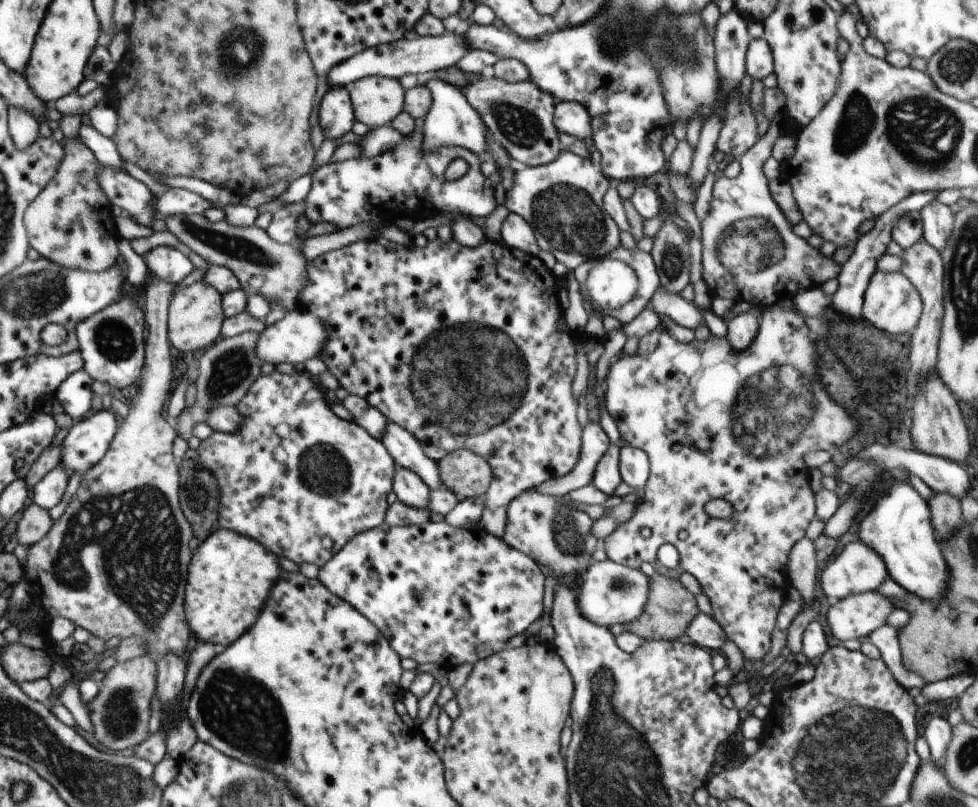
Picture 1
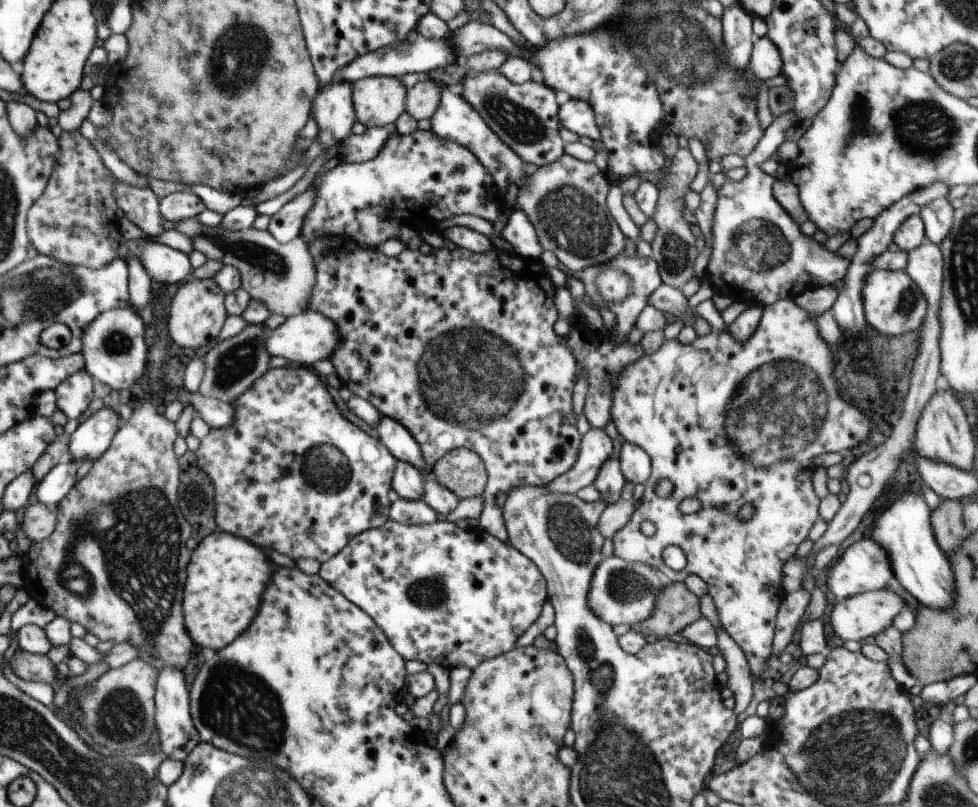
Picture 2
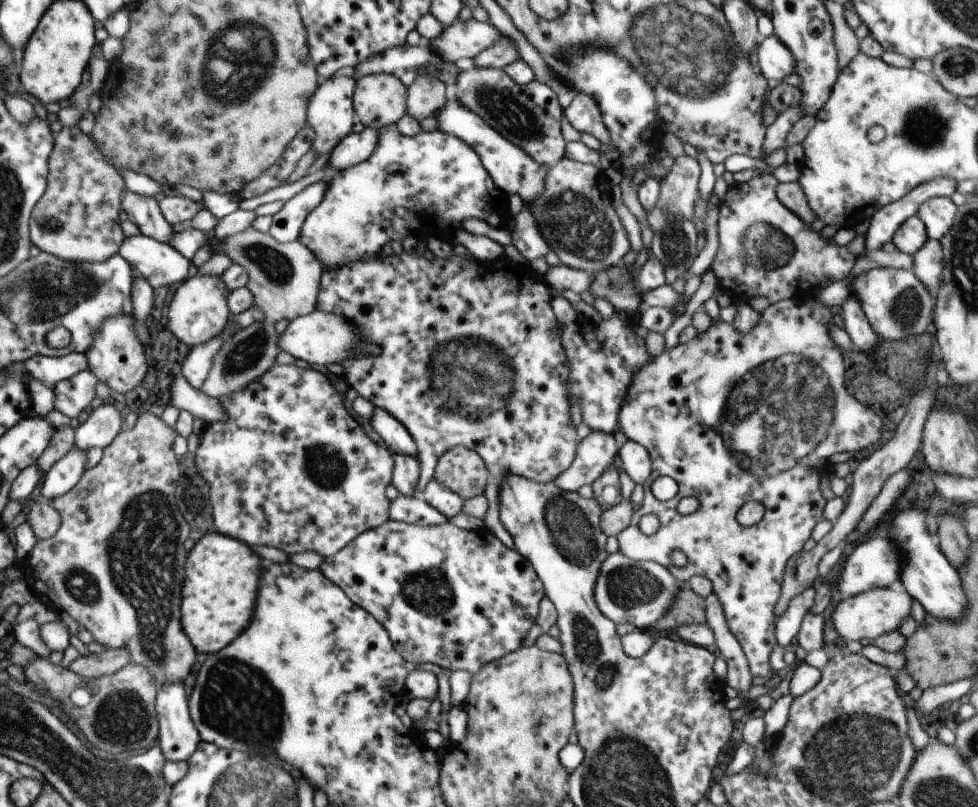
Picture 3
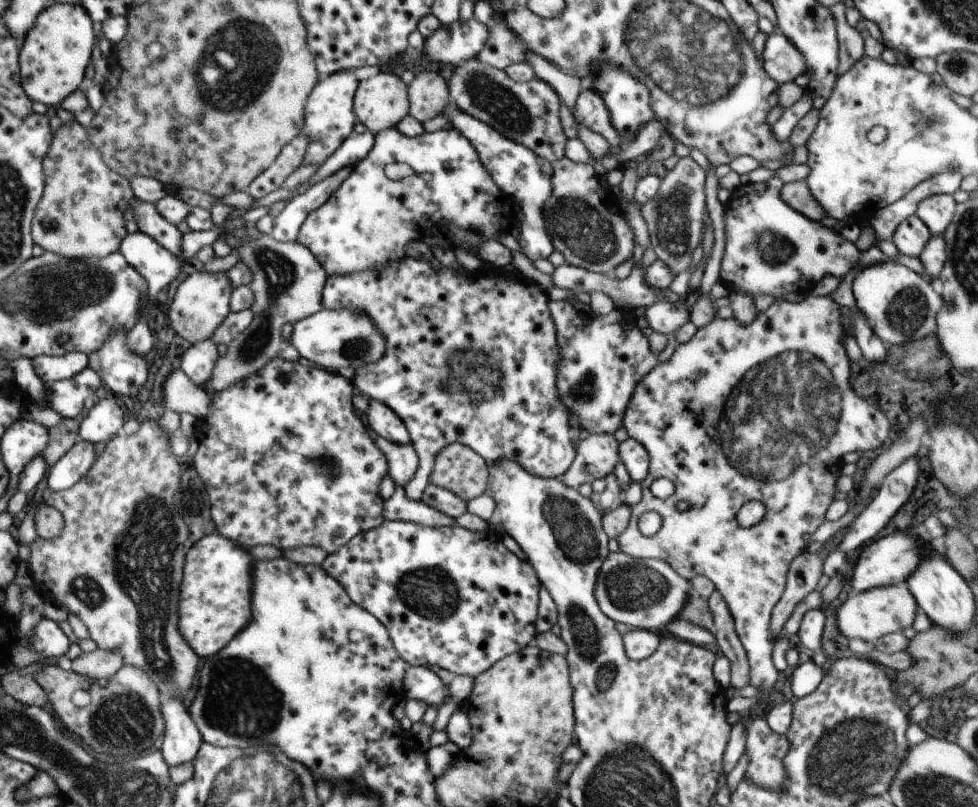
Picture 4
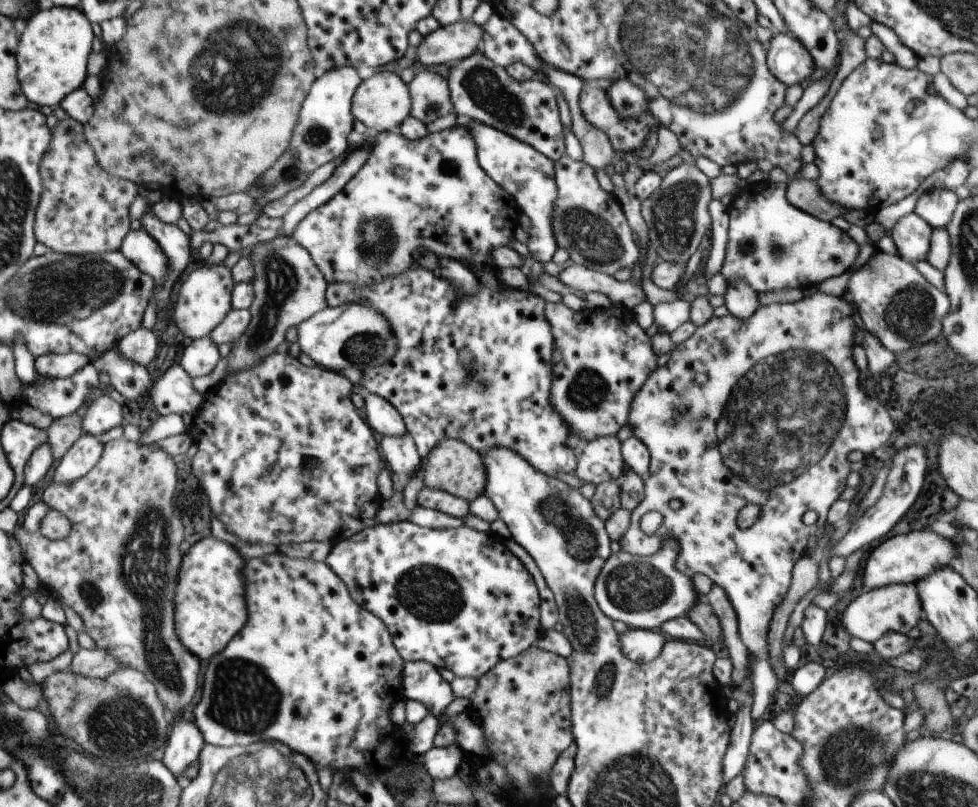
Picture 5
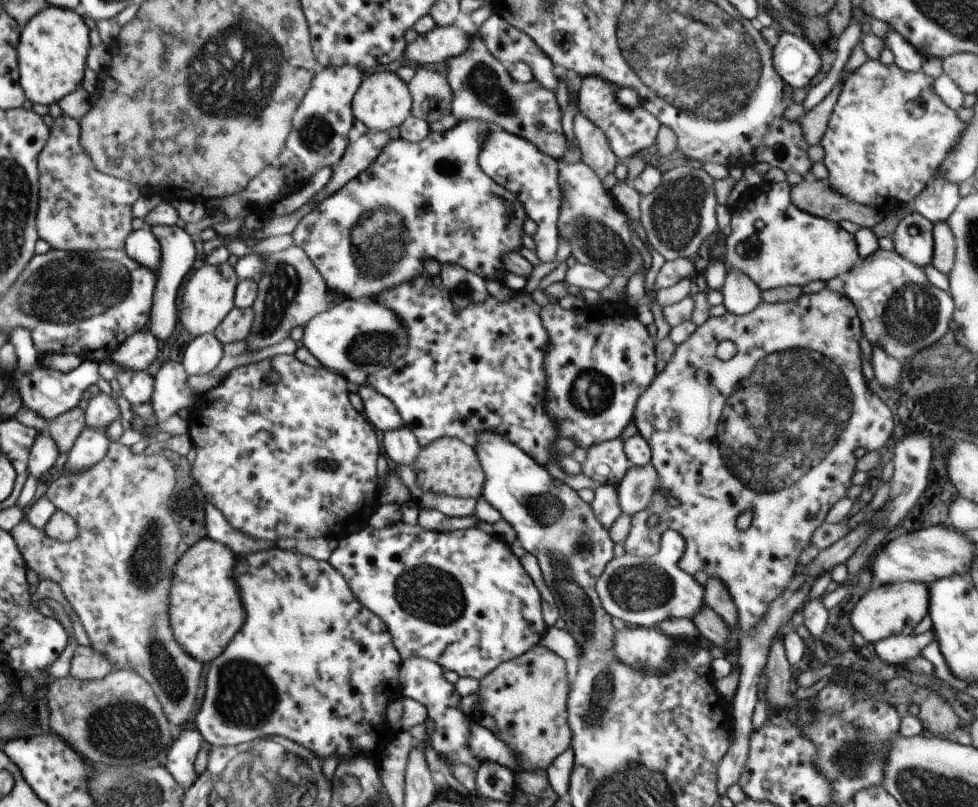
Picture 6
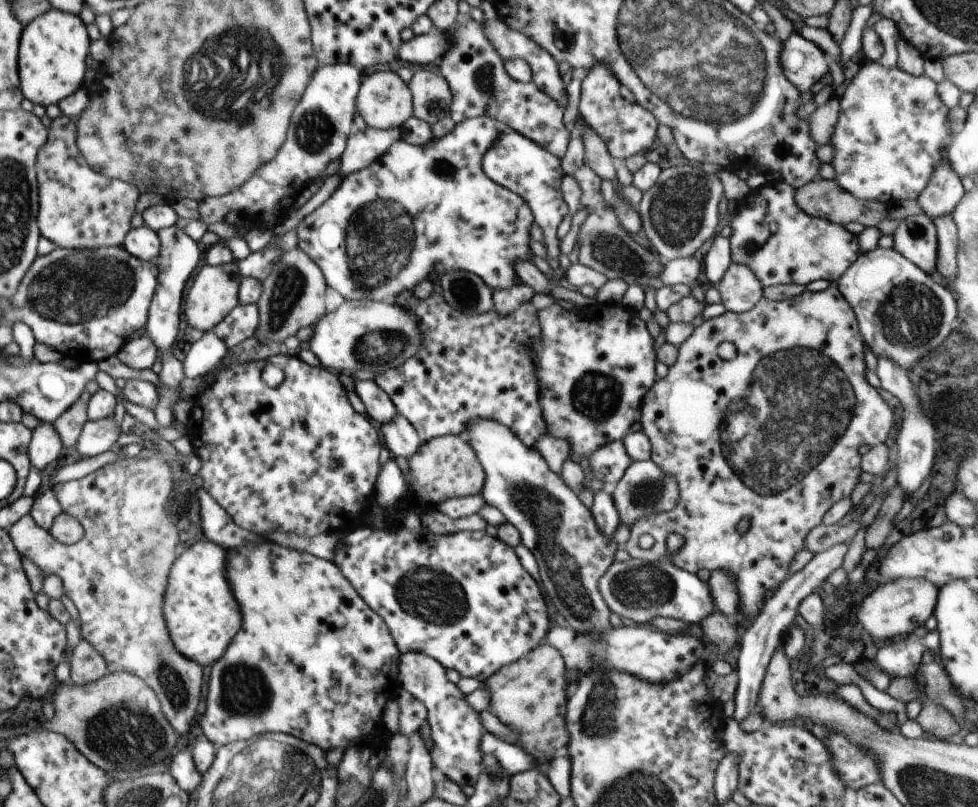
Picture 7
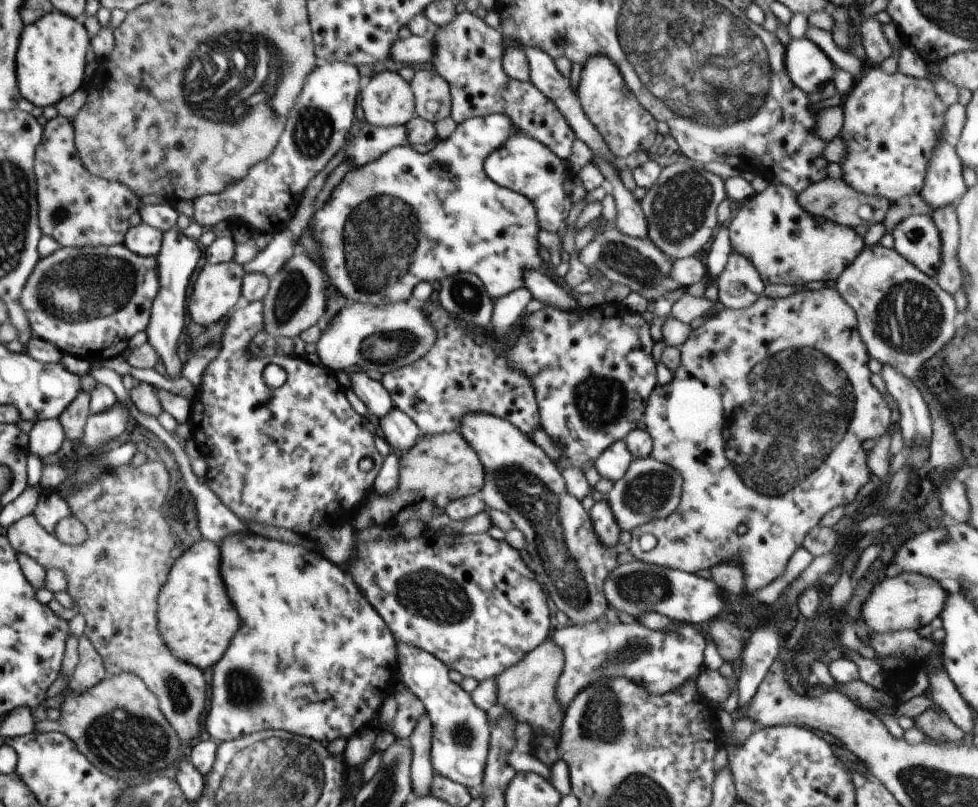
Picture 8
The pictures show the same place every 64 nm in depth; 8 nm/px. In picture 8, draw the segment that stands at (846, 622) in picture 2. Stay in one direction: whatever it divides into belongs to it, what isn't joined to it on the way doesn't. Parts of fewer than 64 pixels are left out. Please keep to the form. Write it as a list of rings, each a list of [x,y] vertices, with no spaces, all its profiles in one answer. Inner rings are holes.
[[[890,573],[873,588],[862,605],[860,627],[863,632],[885,633],[892,631],[928,629],[930,622],[943,611],[947,590],[932,577],[922,573]]]

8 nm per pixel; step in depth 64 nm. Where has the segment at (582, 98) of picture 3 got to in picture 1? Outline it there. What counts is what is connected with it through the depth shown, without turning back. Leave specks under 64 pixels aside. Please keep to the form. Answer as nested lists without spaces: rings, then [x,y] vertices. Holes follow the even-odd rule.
[[[562,101],[555,106],[554,124],[560,132],[576,136],[578,139],[592,138],[593,128],[590,115],[583,104]]]

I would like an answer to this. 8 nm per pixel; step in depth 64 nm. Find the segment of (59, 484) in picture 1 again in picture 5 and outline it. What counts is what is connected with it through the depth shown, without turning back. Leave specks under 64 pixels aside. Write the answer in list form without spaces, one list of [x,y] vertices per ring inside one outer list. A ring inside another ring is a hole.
[[[84,433],[61,458],[53,482],[70,484],[83,477],[100,460],[103,450],[102,441]]]

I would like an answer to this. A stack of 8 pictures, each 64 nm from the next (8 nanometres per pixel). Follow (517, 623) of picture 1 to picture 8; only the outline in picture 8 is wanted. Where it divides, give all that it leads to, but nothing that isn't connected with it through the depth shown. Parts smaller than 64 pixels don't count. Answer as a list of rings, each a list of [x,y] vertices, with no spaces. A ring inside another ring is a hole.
[[[426,531],[420,537],[407,541],[403,538],[396,540],[376,538],[373,541],[362,543],[355,536],[355,543],[357,546],[349,563],[349,570],[346,572],[353,578],[353,581],[360,588],[360,592],[366,596],[376,612],[384,619],[395,640],[422,648],[422,650],[440,659],[449,670],[458,670],[462,676],[472,677],[477,681],[497,677],[501,672],[518,664],[531,650],[534,650],[550,636],[552,620],[550,620],[551,608],[548,606],[548,595],[543,586],[536,580],[533,569],[524,562],[519,550],[514,549],[504,540],[494,539],[488,533],[442,536]]]

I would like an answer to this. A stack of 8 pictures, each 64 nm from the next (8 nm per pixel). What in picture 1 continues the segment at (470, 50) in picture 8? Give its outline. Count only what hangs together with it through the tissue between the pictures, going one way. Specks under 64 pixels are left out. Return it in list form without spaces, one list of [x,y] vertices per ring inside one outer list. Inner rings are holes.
[[[496,75],[490,78],[478,76],[478,79],[470,81],[463,88],[464,96],[481,116],[487,129],[492,132],[495,142],[500,142],[502,148],[506,150],[510,158],[524,162],[530,167],[537,167],[538,165],[545,165],[556,160],[556,157],[563,149],[560,139],[558,139],[559,130],[554,124],[554,97],[537,87],[531,80],[522,81],[519,83],[509,83],[507,80],[498,78]]]

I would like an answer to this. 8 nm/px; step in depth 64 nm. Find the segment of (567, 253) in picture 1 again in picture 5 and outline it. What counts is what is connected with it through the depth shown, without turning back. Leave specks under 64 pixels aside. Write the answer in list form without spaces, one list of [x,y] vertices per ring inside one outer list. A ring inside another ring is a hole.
[[[568,155],[555,161],[554,180],[558,189],[558,196],[553,206],[552,226],[557,245],[568,251],[570,262],[614,276],[622,268],[634,268],[640,260],[640,246],[636,236],[628,224],[627,218],[620,204],[612,193],[604,191],[596,179],[596,171],[584,163],[575,161]]]

